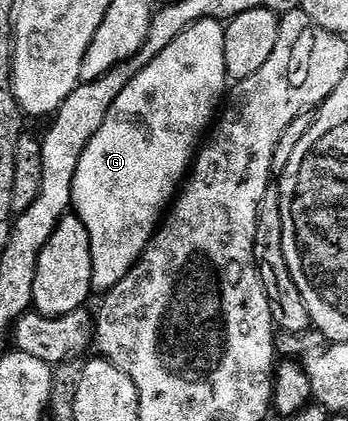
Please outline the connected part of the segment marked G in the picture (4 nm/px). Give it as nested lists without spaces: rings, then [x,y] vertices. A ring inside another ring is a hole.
[[[204,19],[191,25],[187,33],[179,33],[179,37],[175,37],[175,41],[171,41],[171,45],[167,45],[167,49],[163,49],[147,69],[137,74],[119,97],[115,97],[107,121],[103,121],[99,133],[91,137],[91,145],[87,145],[83,157],[79,157],[72,210],[83,221],[91,241],[94,292],[109,291],[131,273],[191,170],[199,144],[210,130],[227,91],[225,29],[222,20]]]

